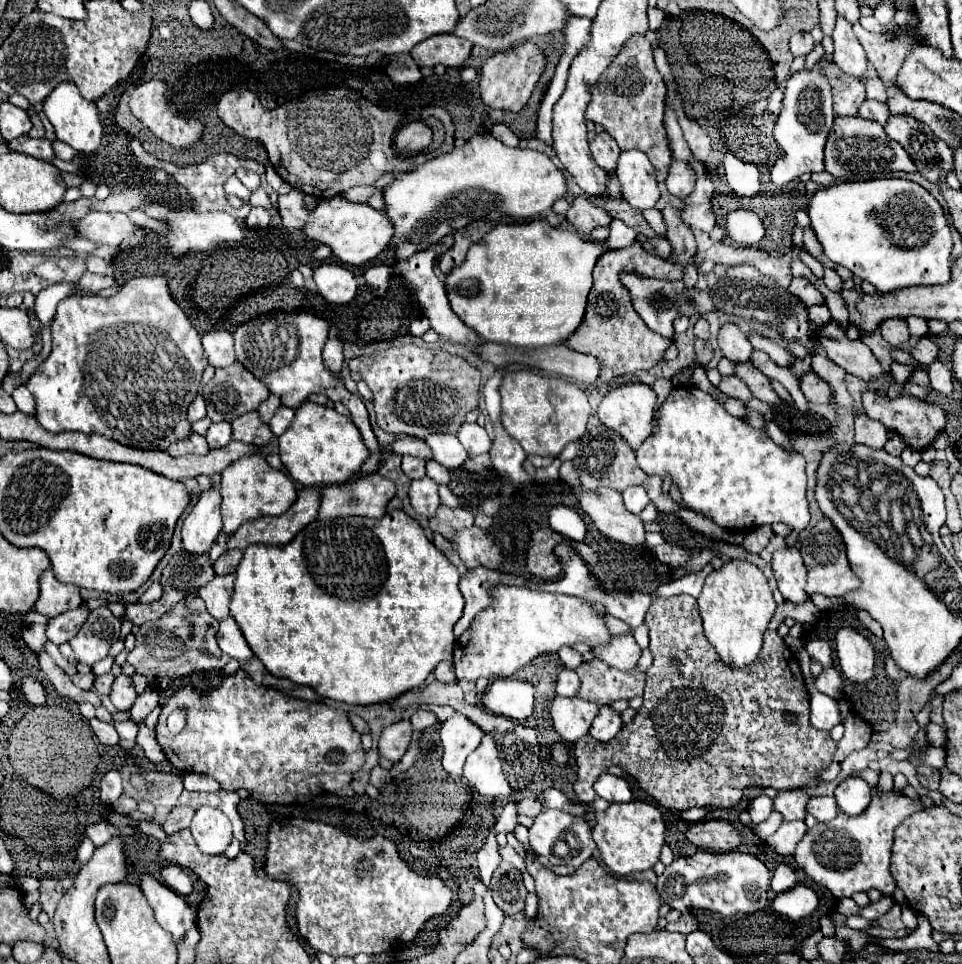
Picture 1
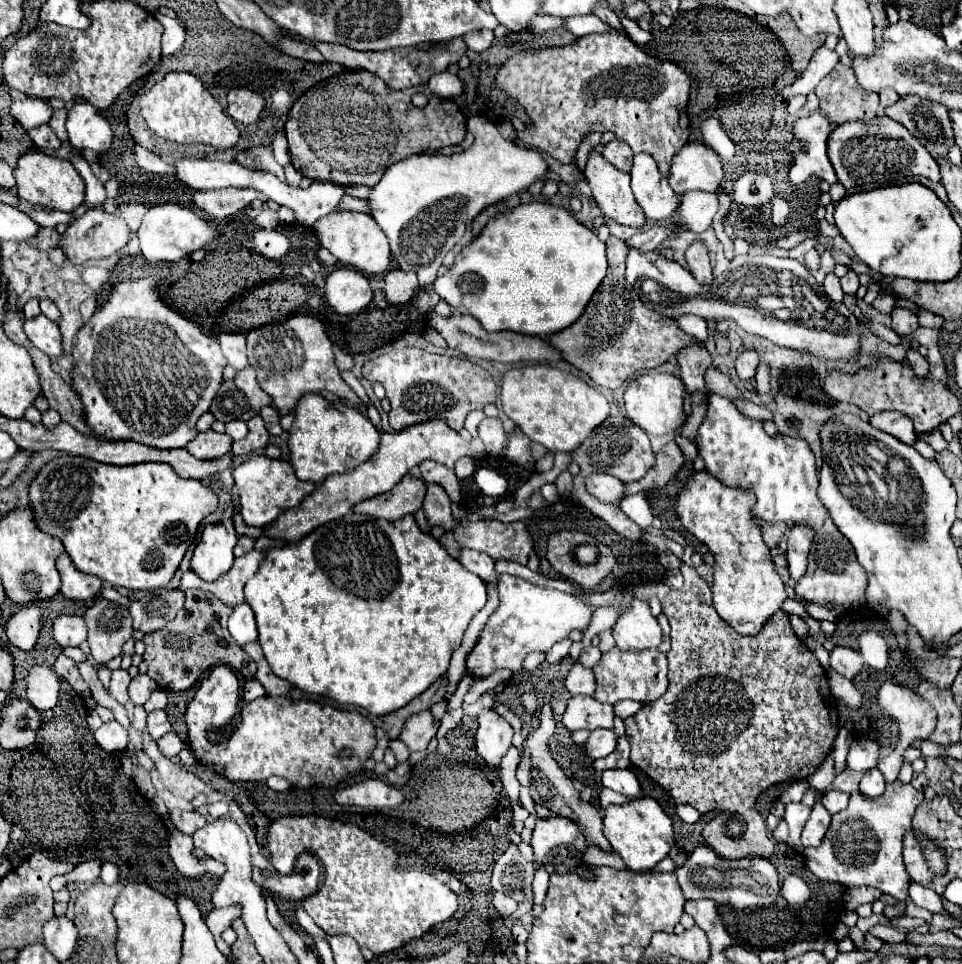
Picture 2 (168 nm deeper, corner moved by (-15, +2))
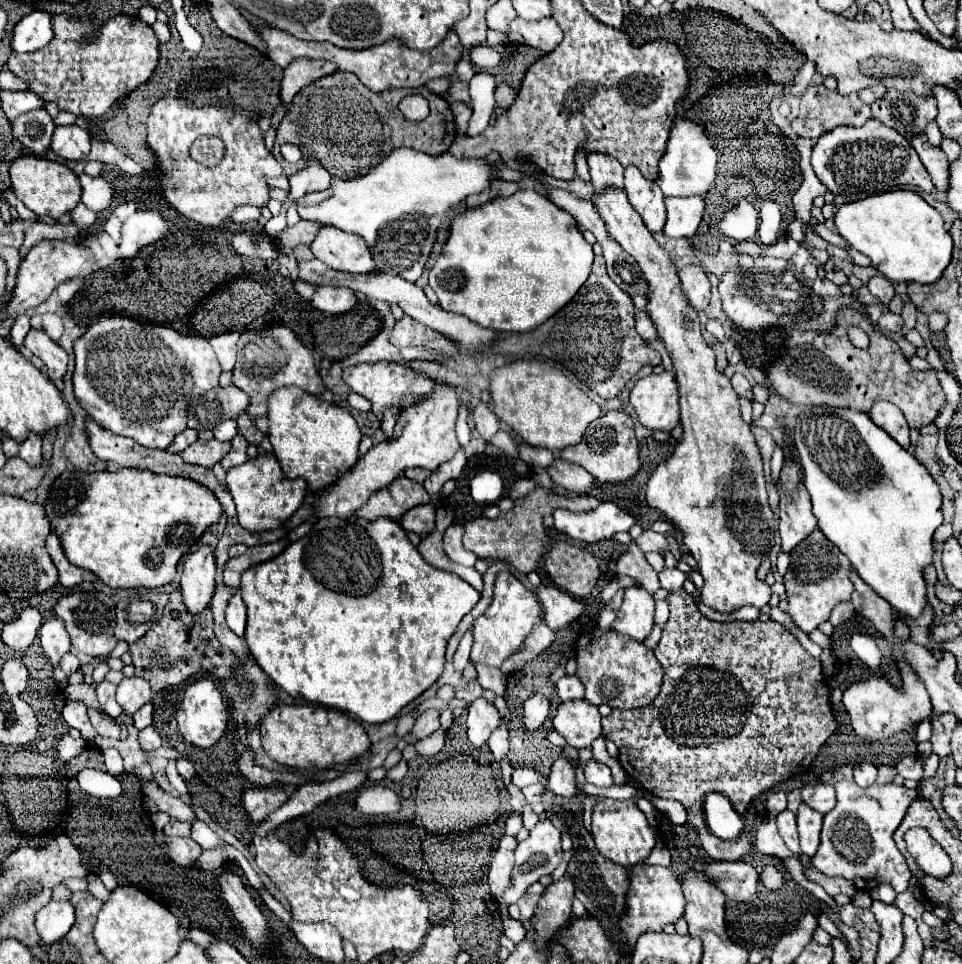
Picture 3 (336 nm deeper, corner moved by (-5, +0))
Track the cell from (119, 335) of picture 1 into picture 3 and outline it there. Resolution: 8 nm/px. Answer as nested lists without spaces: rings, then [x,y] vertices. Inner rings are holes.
[[[99,316],[91,322],[87,332],[73,342],[75,370],[73,390],[81,408],[105,430],[129,436],[145,448],[167,448],[173,438],[187,428],[187,406],[195,390],[195,378],[201,378],[201,388],[215,388],[221,366],[209,338],[183,336],[173,328],[139,322],[127,316]]]

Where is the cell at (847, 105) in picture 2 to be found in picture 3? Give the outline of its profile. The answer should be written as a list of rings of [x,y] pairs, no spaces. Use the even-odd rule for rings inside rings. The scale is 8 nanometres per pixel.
[[[815,84],[815,86],[809,86],[807,92],[801,96],[799,114],[791,122],[791,126],[799,136],[817,140],[823,132],[829,132],[835,126],[863,126],[869,118],[871,118],[869,106],[861,102],[861,98],[855,92],[849,96],[841,96],[837,90],[829,90],[823,84]]]

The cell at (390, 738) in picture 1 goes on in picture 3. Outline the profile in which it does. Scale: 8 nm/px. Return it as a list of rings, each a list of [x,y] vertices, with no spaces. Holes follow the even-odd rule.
[[[425,710],[425,712],[417,718],[413,730],[409,732],[411,738],[413,738],[413,744],[417,744],[419,740],[427,738],[427,736],[433,734],[437,728],[439,728],[439,710]]]

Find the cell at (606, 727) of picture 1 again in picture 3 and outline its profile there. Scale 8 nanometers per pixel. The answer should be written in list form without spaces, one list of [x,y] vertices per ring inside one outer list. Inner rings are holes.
[[[559,754],[559,758],[553,762],[551,774],[549,774],[549,790],[559,796],[573,796],[575,794],[575,762],[567,754]]]

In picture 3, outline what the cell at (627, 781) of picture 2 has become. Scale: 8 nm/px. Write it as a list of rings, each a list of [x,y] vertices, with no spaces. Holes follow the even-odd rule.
[[[595,760],[587,762],[587,766],[585,766],[585,780],[589,784],[593,784],[593,786],[603,786],[603,788],[615,786],[609,766],[605,766],[601,762],[595,762]]]

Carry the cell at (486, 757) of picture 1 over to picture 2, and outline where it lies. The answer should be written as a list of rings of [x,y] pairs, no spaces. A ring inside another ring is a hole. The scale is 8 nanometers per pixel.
[[[493,708],[481,710],[477,714],[477,724],[479,724],[477,736],[475,736],[477,738],[475,740],[477,752],[499,774],[499,762],[501,762],[503,754],[507,752],[507,748],[511,746],[513,728]]]

